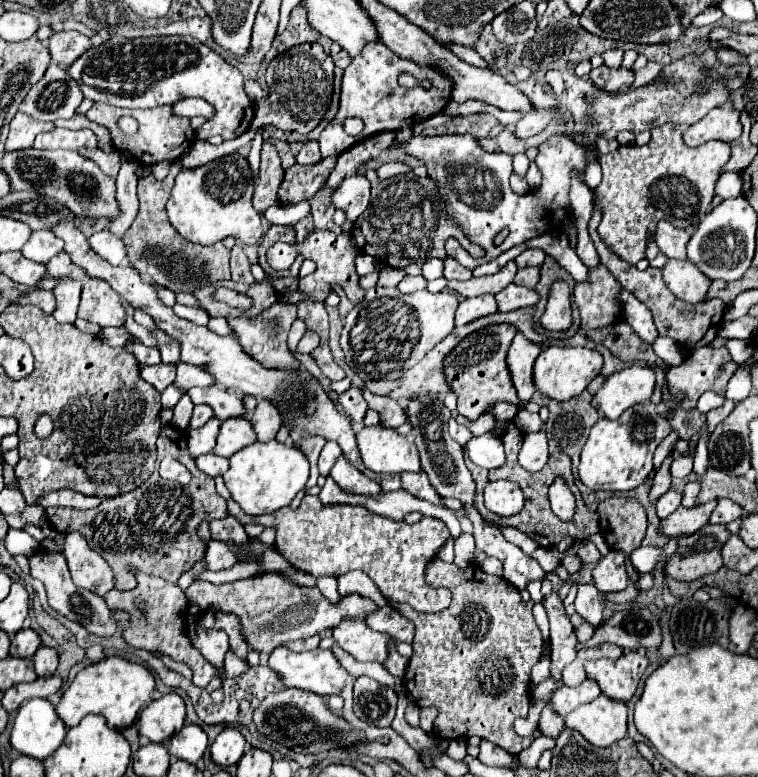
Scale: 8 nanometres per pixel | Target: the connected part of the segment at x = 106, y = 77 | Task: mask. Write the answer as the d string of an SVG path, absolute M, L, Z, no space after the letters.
M165 36L165 38L109 38L97 48L87 50L79 60L75 60L69 68L71 78L77 80L85 98L95 102L105 102L119 108L157 108L157 106L173 105L182 98L195 97L207 100L215 106L215 116L207 120L199 130L197 138L207 140L211 136L221 136L223 140L237 138L249 130L253 120L253 102L243 90L243 74L239 68L223 60L217 52L201 44L191 36Z

